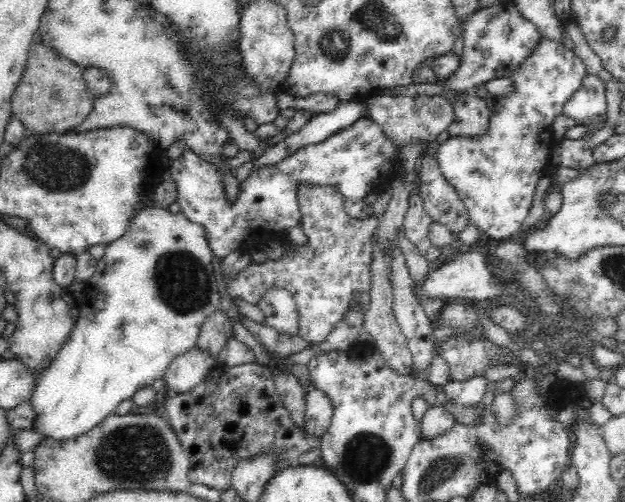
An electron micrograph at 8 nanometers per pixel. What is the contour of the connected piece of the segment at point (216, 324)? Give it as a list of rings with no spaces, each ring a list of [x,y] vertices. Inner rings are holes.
[[[219,309],[213,312],[201,326],[195,348],[209,352],[211,357],[217,358],[221,348],[231,337],[233,337],[231,321],[227,314]]]

